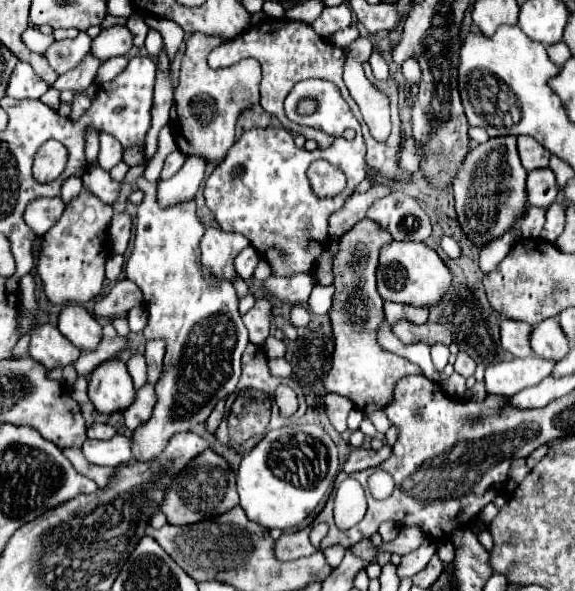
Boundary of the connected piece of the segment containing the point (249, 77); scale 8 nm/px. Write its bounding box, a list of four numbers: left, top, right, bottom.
[171,33,261,163]

